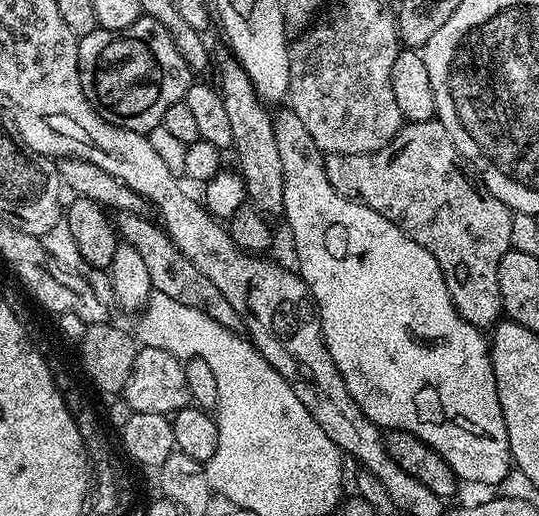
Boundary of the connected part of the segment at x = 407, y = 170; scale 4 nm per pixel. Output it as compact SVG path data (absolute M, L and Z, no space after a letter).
M410 122L402 125L401 131L386 146L375 152L325 154L324 159L327 180L331 180L331 188L335 188L335 192L379 212L379 216L395 224L408 238L415 240L415 244L427 248L427 252L435 256L445 277L447 292L463 320L482 332L502 321L499 260L503 260L503 256L511 248L514 211L504 206L493 194L482 193L478 183L465 175L466 167L451 136L447 136L447 128L443 128L441 122Z

